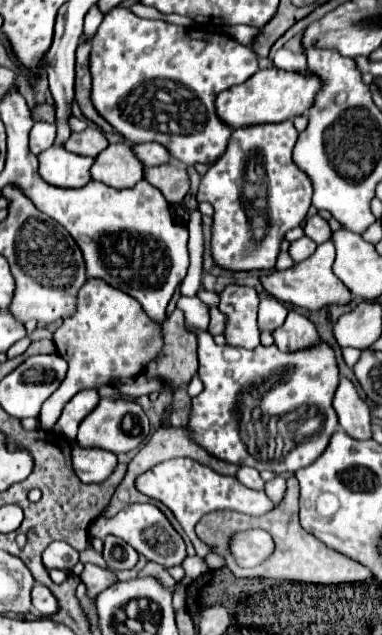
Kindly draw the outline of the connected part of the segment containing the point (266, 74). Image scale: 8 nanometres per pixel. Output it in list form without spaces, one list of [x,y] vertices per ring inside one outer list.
[[[280,68],[258,70],[244,84],[228,88],[216,98],[218,116],[232,128],[250,126],[250,124],[266,124],[266,122],[284,122],[288,118],[306,114],[318,90],[322,88],[322,80],[312,72],[286,72]]]

